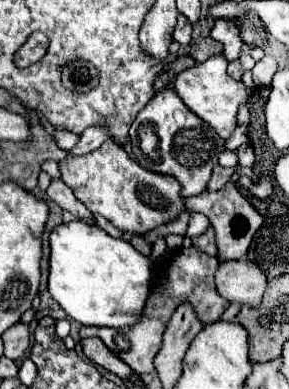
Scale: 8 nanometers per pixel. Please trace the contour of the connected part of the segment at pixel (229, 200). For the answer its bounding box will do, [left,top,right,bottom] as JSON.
[185,181,263,261]

